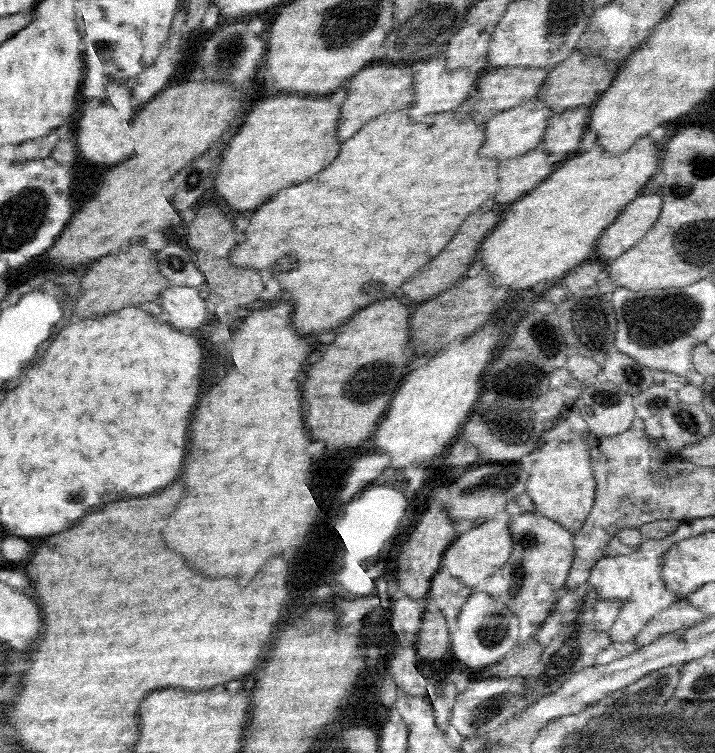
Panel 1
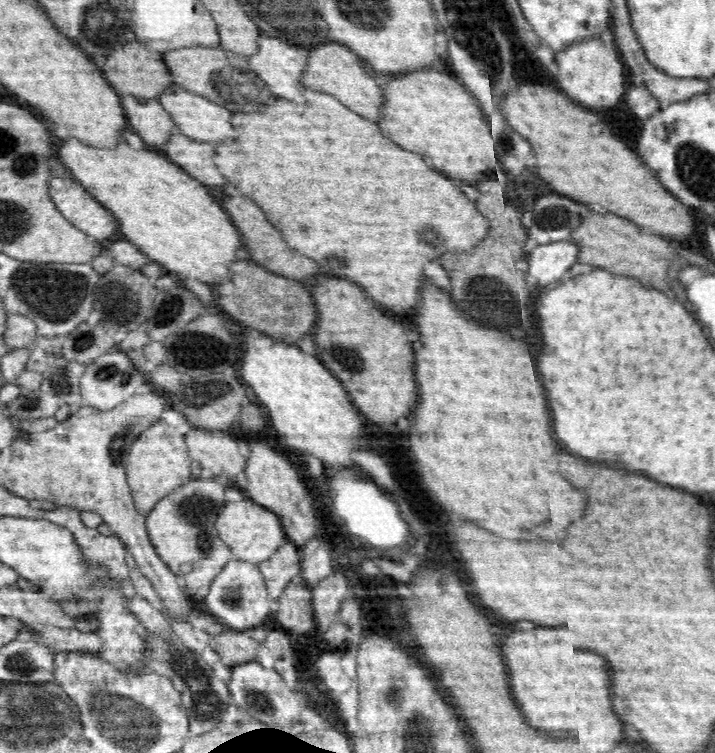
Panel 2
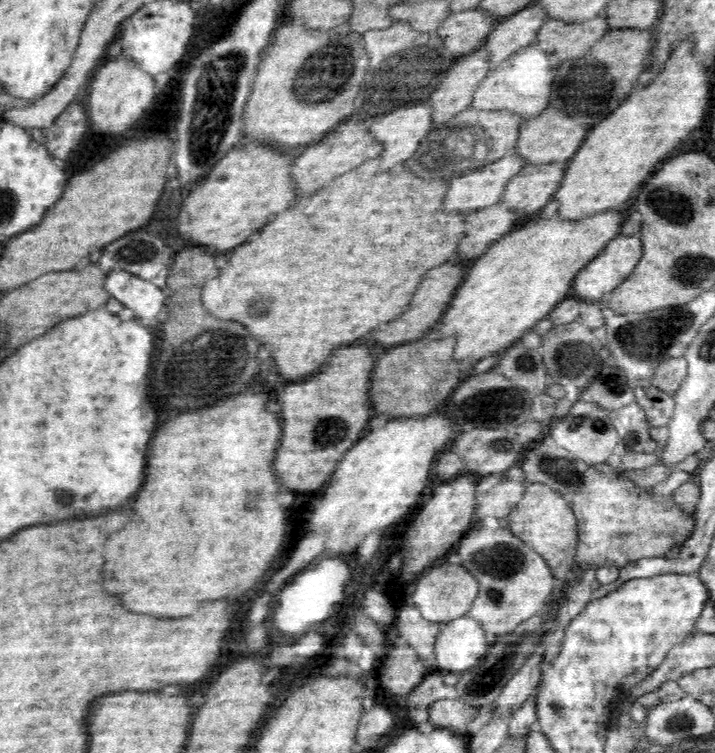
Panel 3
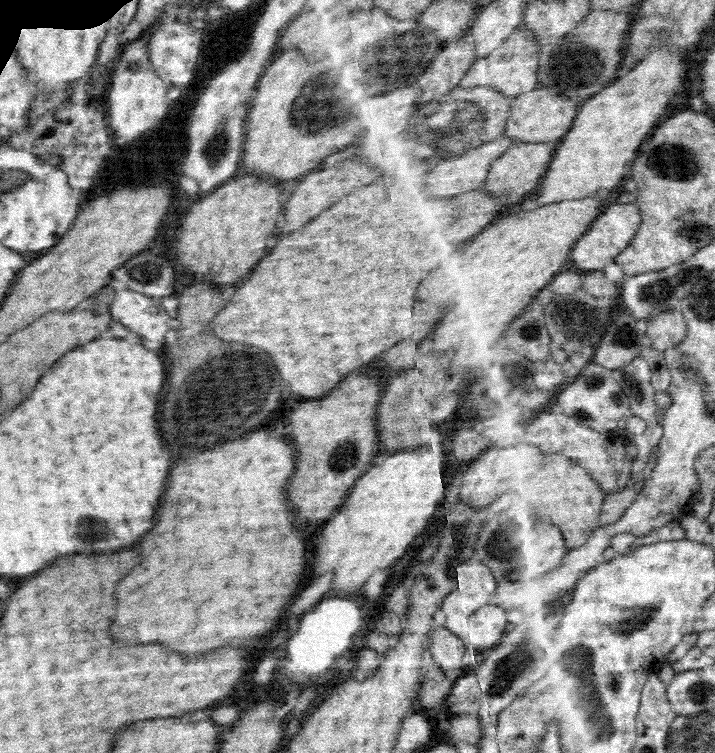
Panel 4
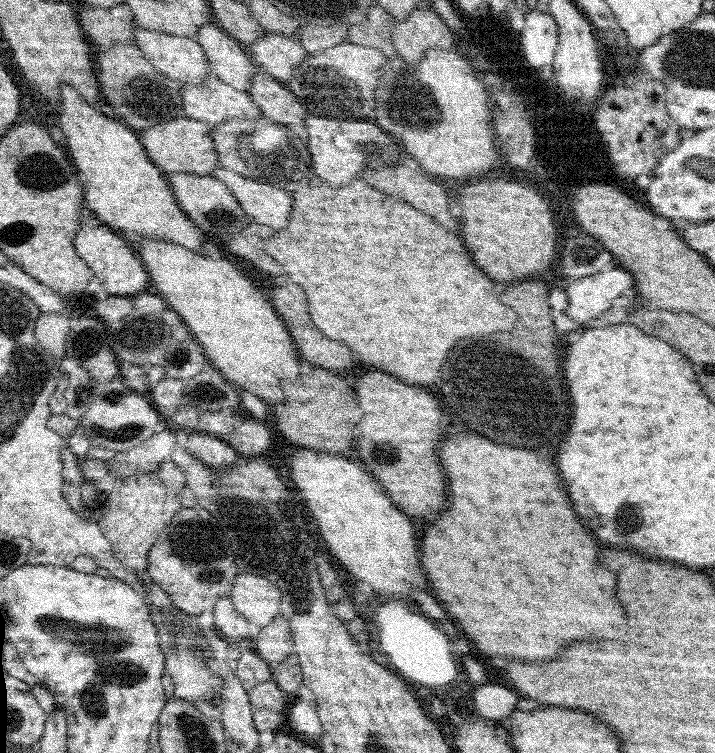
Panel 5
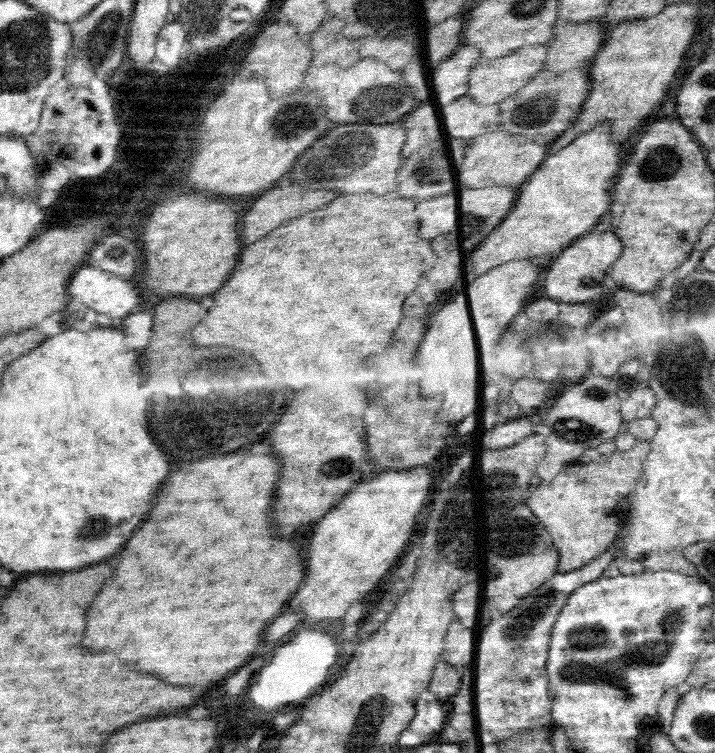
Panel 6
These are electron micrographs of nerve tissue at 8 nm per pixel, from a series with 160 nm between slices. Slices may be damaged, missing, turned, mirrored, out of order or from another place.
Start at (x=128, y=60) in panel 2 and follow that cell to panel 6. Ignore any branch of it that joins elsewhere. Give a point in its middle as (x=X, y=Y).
(x=501, y=159)

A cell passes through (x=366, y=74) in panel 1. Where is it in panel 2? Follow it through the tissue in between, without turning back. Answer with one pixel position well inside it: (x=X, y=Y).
(x=331, y=69)

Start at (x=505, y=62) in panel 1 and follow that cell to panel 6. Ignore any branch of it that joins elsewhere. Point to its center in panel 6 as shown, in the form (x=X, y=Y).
(x=464, y=120)

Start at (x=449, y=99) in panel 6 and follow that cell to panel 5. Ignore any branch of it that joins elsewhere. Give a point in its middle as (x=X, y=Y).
(x=229, y=62)

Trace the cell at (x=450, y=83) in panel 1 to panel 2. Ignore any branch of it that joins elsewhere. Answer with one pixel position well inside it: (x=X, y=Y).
(x=279, y=65)

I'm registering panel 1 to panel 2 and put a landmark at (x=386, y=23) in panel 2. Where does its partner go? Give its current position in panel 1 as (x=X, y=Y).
(x=308, y=61)

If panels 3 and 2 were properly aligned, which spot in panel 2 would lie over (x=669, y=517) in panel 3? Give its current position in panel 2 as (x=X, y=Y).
(x=32, y=464)

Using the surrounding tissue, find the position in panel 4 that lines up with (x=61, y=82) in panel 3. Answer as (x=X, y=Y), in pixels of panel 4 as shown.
(x=70, y=104)

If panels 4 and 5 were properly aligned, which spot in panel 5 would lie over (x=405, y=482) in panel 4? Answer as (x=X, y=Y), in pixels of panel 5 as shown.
(x=314, y=464)

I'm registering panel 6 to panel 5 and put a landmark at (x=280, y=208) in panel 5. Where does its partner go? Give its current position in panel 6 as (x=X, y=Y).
(x=440, y=208)

